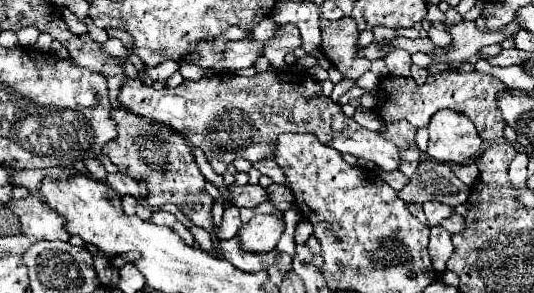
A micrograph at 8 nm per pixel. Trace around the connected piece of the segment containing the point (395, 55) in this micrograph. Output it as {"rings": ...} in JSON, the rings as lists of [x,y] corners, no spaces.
{"rings":[[[393,48],[385,58],[385,64],[389,68],[391,74],[397,74],[397,76],[411,76],[409,70],[411,70],[411,54],[405,52],[405,50],[399,50],[399,48]]]}

